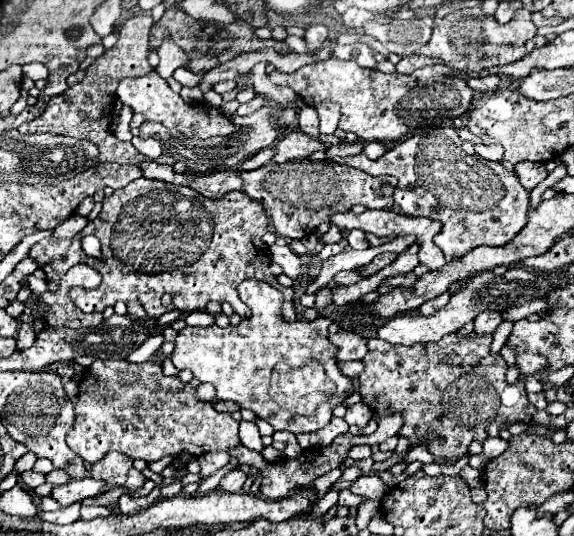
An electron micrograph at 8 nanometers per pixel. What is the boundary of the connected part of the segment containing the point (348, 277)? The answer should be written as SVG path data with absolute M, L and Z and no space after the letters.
M352 269L352 271L340 271L340 273L334 277L334 281L336 281L336 283L340 283L340 285L350 285L350 283L360 281L360 279L362 279L360 269Z

